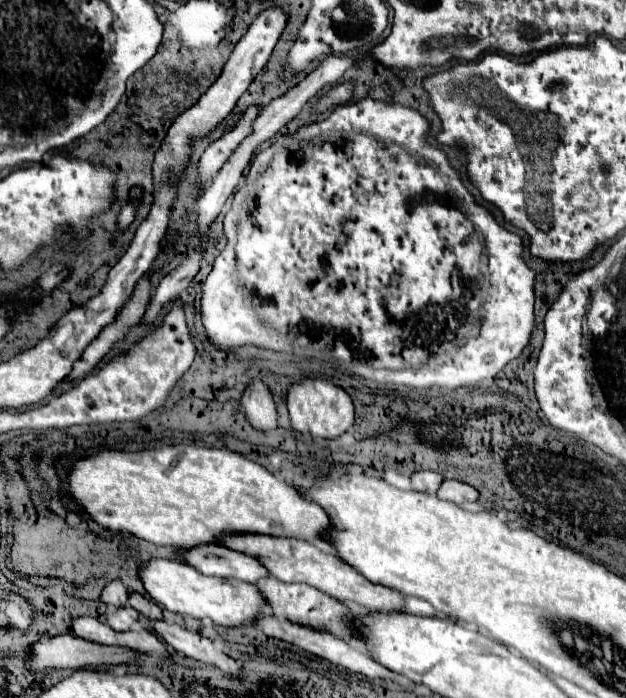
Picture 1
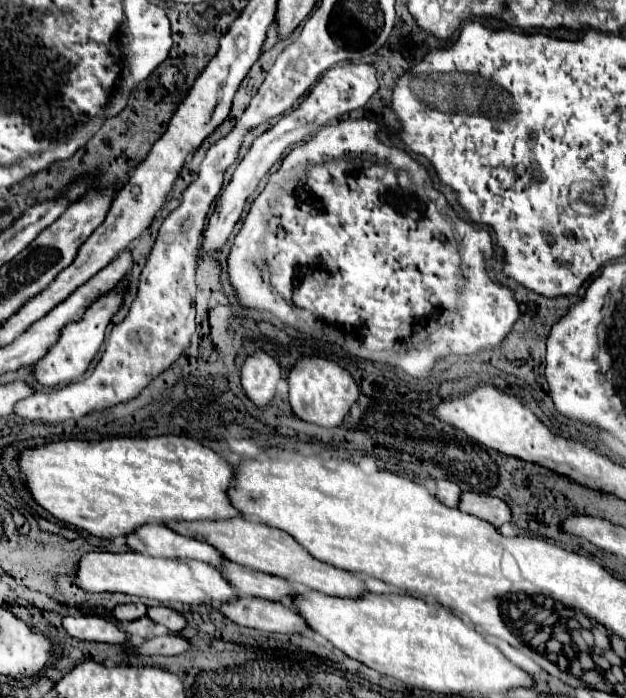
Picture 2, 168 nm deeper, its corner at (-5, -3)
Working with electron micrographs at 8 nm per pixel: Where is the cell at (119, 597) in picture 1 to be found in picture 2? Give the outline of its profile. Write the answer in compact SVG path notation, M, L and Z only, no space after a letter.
M119 603L115 609L113 609L113 615L115 619L119 621L133 621L133 619L139 619L143 617L147 611L147 607L143 603Z

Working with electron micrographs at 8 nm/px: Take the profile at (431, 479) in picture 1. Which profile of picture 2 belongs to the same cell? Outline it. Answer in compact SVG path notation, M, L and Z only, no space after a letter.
M437 481L437 499L447 505L447 507L457 507L459 503L459 495L461 495L461 489L457 483L451 483L451 481Z

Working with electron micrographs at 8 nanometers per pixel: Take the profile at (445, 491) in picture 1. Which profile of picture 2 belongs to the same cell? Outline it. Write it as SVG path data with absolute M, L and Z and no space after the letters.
M463 491L461 501L459 501L459 511L485 519L485 521L493 523L495 527L499 527L511 519L511 511L501 499L477 495L473 491Z

